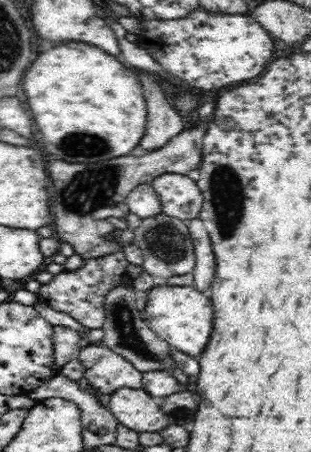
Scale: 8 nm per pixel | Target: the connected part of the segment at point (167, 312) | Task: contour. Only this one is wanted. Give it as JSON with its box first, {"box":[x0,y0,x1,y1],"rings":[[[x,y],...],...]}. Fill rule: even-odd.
{"box":[142,283,214,358],"rings":[[[157,283],[146,293],[142,305],[147,315],[146,324],[160,339],[168,342],[172,349],[182,351],[186,355],[194,358],[201,356],[213,330],[214,311],[211,298],[205,297],[192,285],[170,287]]]}

